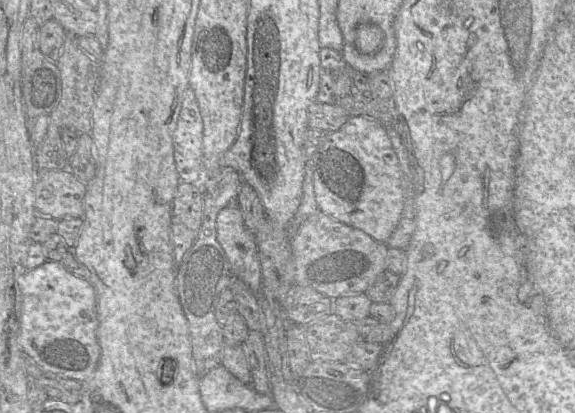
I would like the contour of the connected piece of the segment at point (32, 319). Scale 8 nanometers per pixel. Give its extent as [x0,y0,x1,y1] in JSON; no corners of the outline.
[18,260,100,381]

